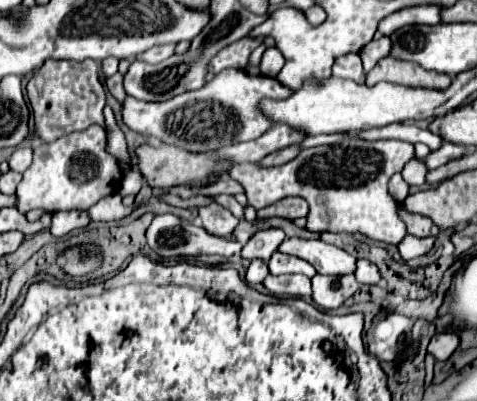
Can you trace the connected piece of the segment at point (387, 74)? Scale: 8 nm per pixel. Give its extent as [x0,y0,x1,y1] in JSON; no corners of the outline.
[367,56,451,90]

